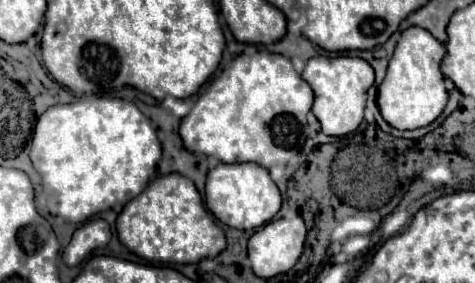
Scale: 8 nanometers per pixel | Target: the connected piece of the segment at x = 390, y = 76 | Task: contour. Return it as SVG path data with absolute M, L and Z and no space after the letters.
M409 27L401 33L395 53L389 61L387 75L377 91L377 105L383 119L395 129L419 129L433 123L445 109L447 89L439 69L445 57L445 45L439 43L427 29Z

